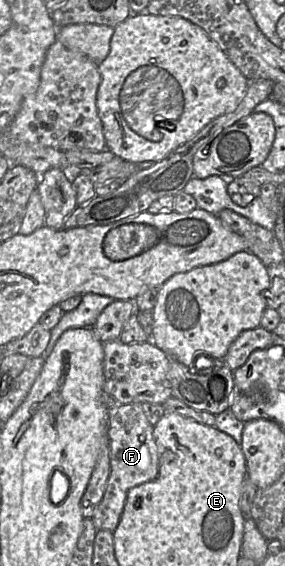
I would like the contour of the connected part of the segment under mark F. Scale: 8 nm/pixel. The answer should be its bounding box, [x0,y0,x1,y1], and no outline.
[91,404,159,532]

